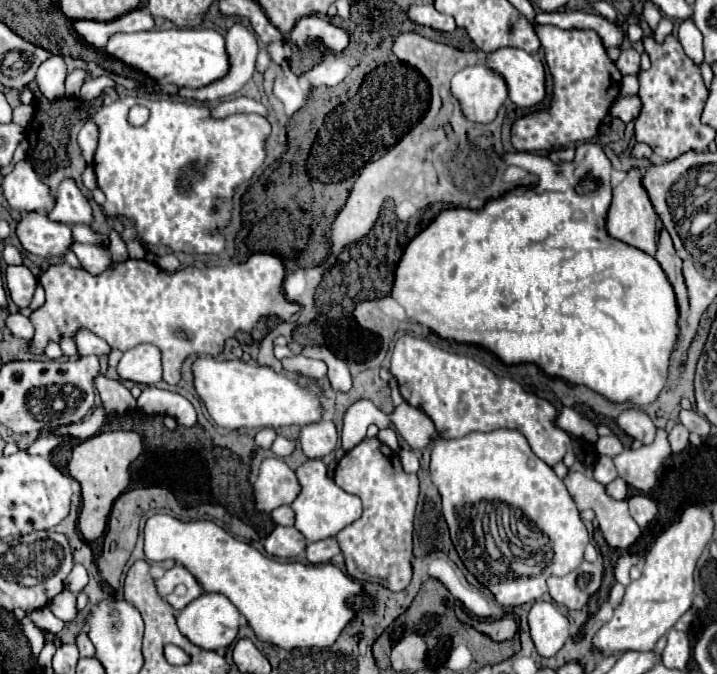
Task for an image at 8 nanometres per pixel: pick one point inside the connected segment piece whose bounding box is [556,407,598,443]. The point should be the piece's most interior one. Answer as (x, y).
(571, 421)

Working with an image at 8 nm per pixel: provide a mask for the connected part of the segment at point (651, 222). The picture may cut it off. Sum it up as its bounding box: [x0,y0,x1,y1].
[608,167,656,255]

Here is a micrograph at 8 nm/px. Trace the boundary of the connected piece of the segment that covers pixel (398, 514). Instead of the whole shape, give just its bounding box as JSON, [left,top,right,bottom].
[336,439,418,591]

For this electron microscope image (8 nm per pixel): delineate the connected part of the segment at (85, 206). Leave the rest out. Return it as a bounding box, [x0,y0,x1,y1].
[48,179,92,225]

